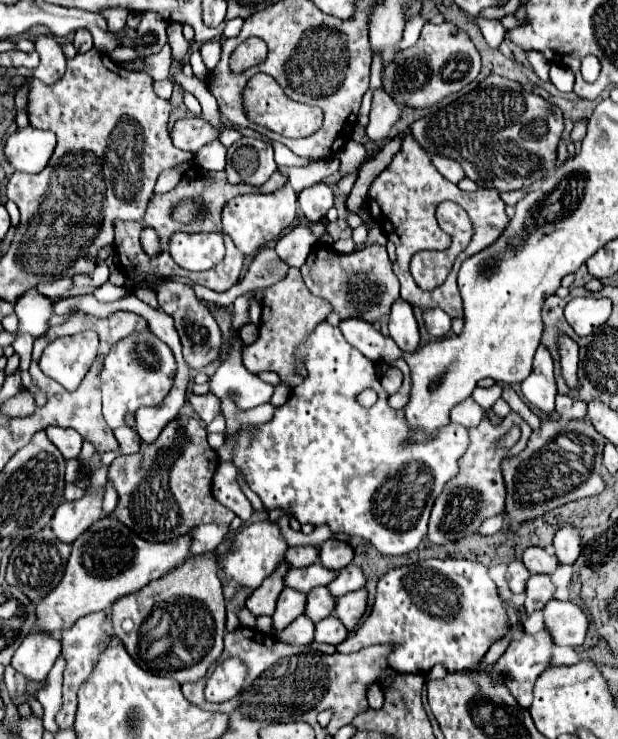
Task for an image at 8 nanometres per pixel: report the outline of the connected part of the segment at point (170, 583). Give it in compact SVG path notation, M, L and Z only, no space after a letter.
M195 556L165 578L149 582L145 590L121 598L113 604L111 622L115 636L143 670L179 684L205 678L207 668L223 652L225 636L225 596L213 558Z

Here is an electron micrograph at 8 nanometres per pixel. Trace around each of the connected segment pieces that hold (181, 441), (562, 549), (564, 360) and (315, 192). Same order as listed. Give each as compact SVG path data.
M177 416L173 422L169 422L169 426L165 426L153 444L145 444L131 456L117 456L109 466L109 478L119 494L119 504L115 508L117 520L129 526L141 538L153 542L167 542L169 538L177 538L177 534L185 534L195 526L209 524L213 522L213 514L217 514L221 522L231 522L235 514L211 496L211 478L217 466L217 454L213 456L213 450L207 444L207 430L201 426L201 422L195 418Z
M573 526L561 528L553 538L553 548L555 548L555 556L557 556L559 564L573 564L581 550L579 544L581 544L581 540Z
M559 332L557 336L557 344L559 344L559 356L561 356L561 376L565 380L565 384L571 390L579 390L579 376L577 376L577 364L579 364L579 346L577 342L567 336L565 332Z
M315 184L311 188L305 188L299 194L299 206L307 218L307 222L315 224L321 222L327 214L327 210L333 206L333 192L327 184Z

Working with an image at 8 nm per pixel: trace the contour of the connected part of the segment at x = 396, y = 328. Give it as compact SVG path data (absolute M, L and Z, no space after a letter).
M397 300L393 304L389 316L389 334L401 350L413 352L419 348L419 326L413 314L413 306L409 302Z

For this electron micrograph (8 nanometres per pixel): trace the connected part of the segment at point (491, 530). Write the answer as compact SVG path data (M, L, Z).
M493 516L493 518L487 518L483 524L481 524L481 530L479 534L495 534L499 532L503 526L503 518L501 516Z

